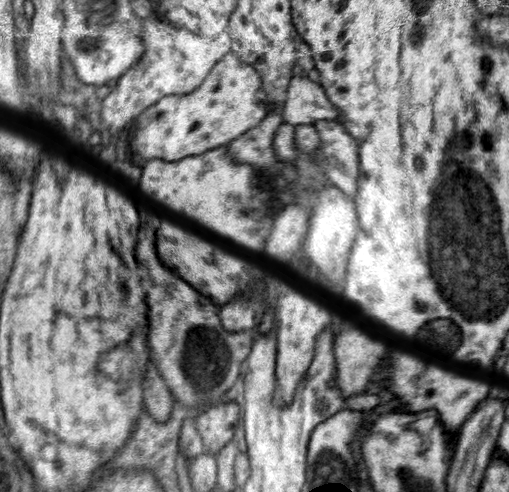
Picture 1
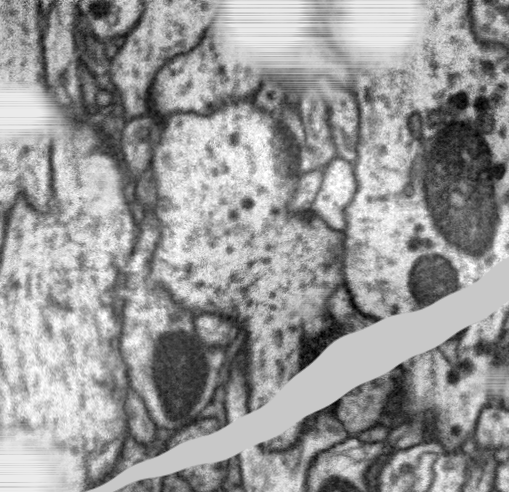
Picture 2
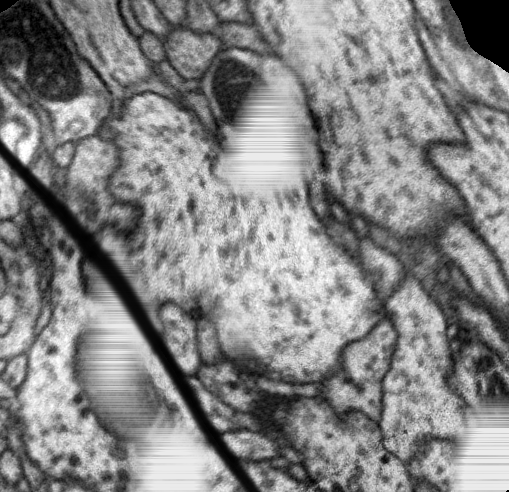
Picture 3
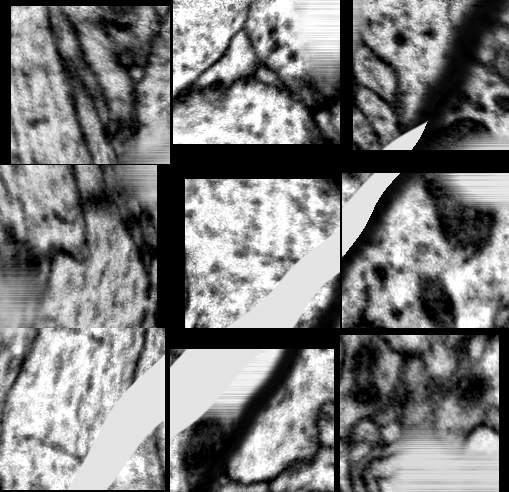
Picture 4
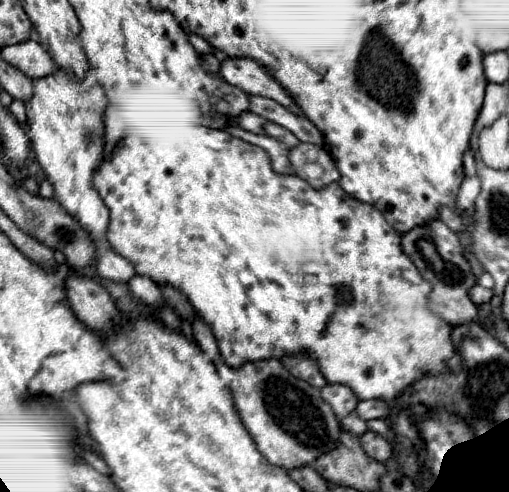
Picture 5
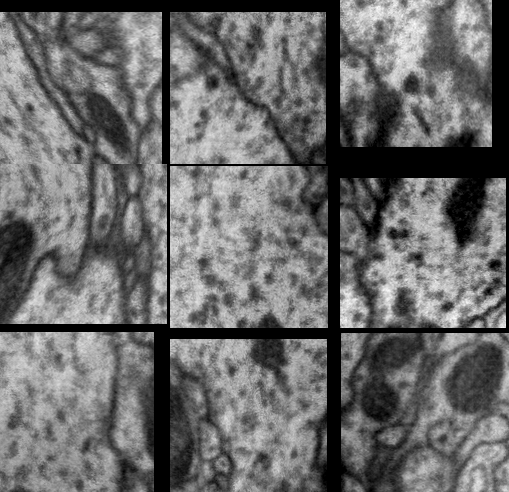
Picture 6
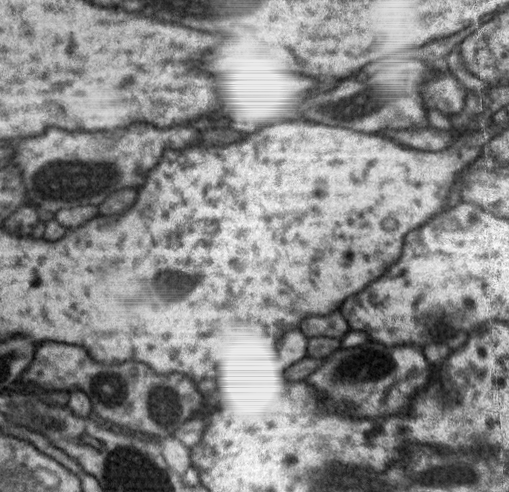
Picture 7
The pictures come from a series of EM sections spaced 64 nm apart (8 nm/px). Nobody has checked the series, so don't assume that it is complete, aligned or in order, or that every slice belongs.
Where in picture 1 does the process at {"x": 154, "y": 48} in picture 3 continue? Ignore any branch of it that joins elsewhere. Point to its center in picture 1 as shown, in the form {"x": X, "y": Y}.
{"x": 242, "y": 464}

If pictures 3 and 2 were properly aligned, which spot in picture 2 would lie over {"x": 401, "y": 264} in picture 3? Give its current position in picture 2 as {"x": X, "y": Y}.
{"x": 120, "y": 144}

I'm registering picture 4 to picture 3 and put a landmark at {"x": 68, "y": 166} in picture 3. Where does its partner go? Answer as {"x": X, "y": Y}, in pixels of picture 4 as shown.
{"x": 361, "y": 415}

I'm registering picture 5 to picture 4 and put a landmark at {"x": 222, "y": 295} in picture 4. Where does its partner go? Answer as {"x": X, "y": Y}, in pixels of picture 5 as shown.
{"x": 240, "y": 304}

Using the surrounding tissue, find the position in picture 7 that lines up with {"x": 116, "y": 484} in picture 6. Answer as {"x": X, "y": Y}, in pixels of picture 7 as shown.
{"x": 16, "y": 134}

